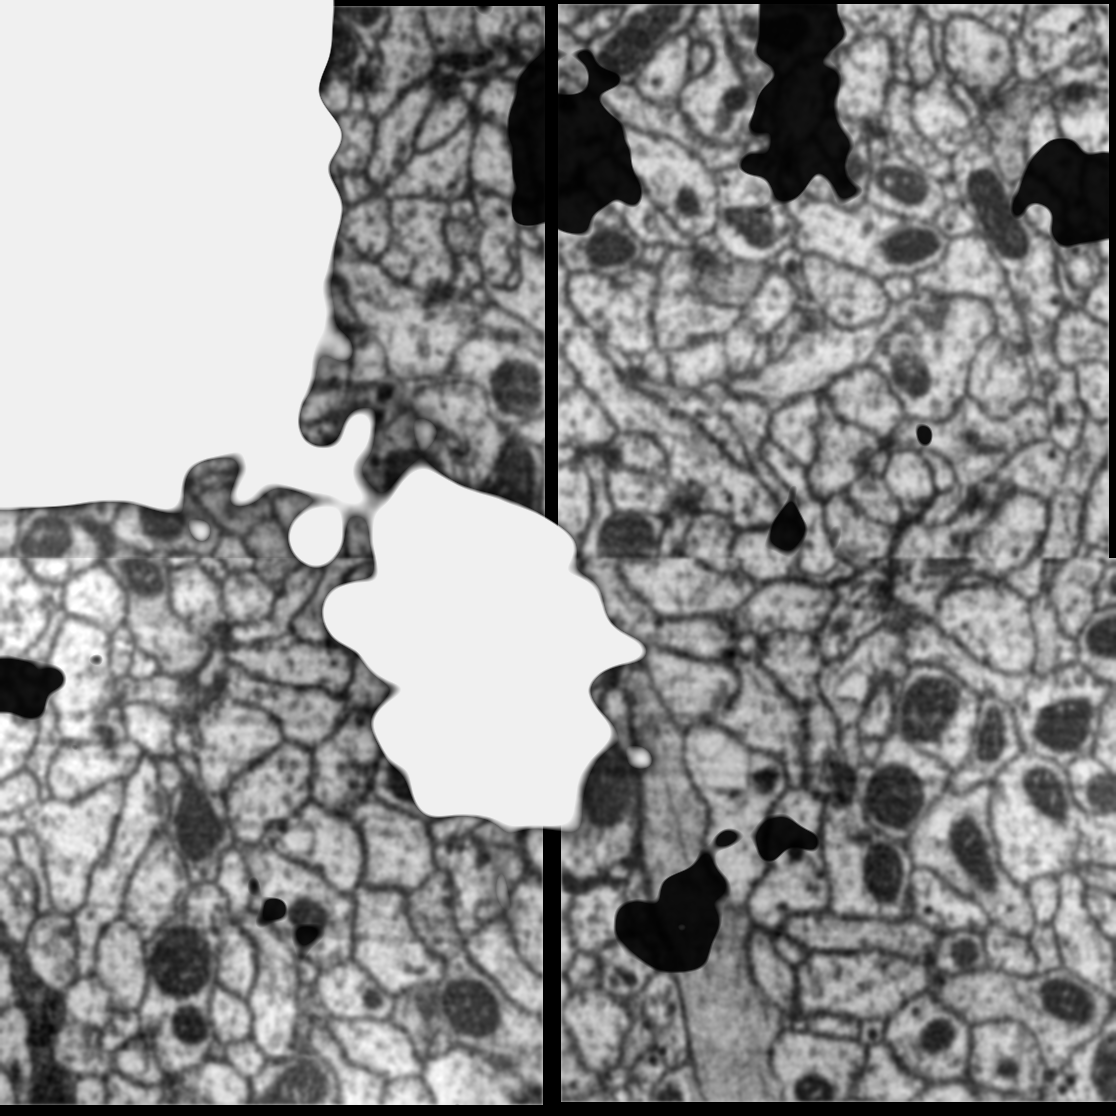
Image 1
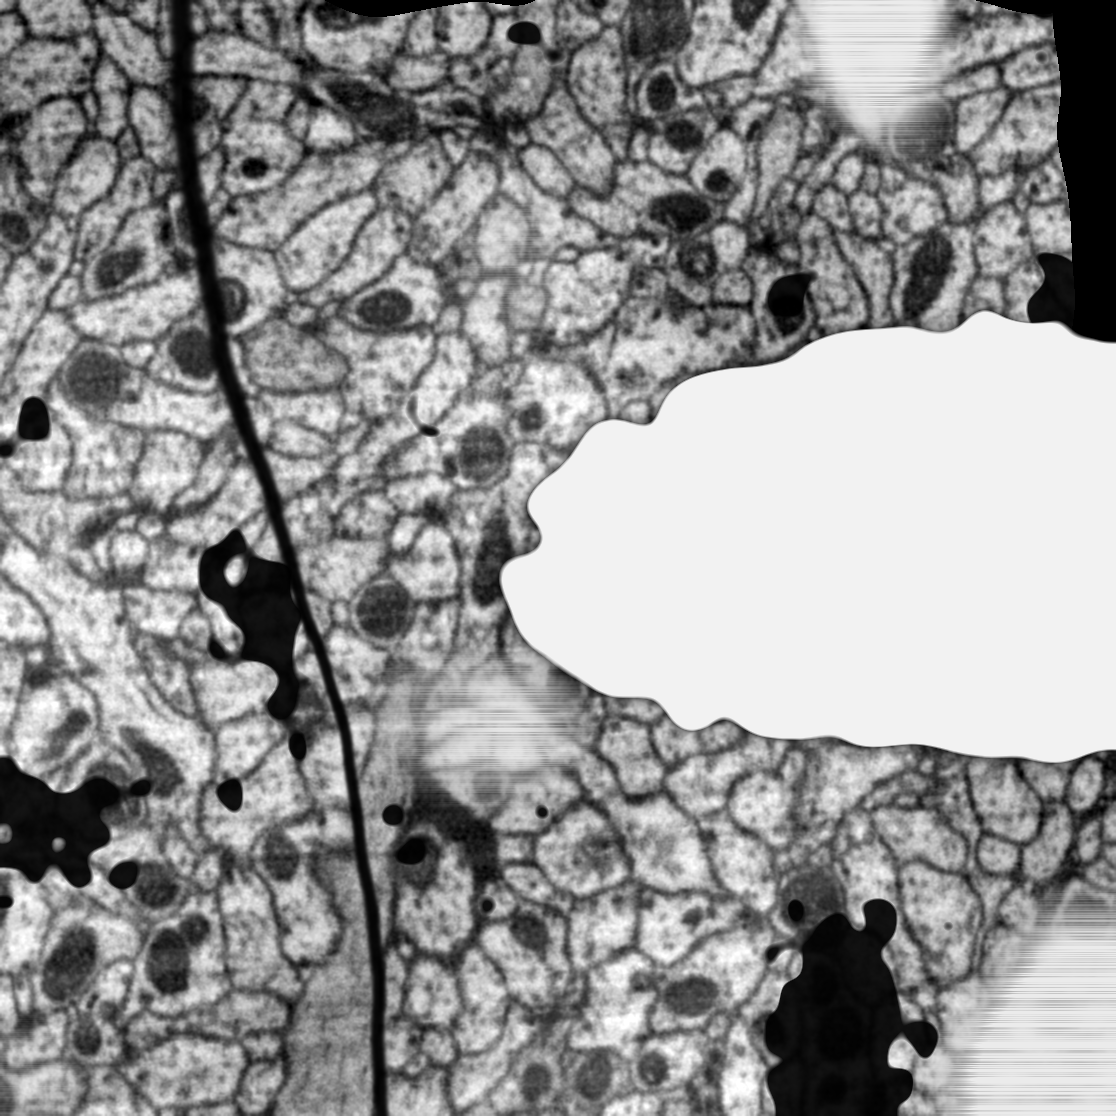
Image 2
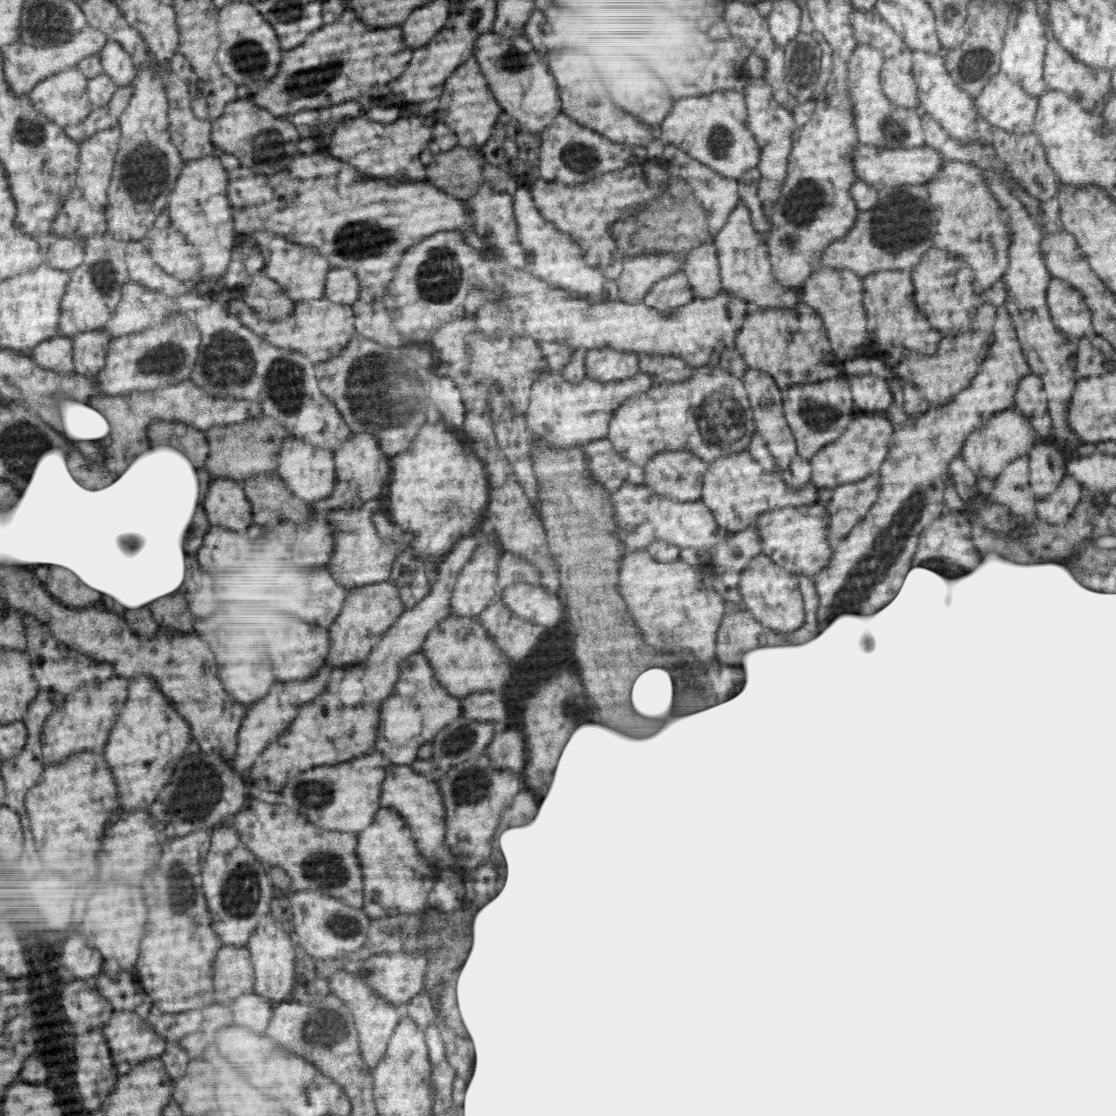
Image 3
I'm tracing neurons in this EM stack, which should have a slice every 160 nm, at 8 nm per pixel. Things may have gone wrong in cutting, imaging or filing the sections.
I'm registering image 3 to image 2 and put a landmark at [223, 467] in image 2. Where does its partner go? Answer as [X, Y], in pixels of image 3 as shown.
[778, 318]

